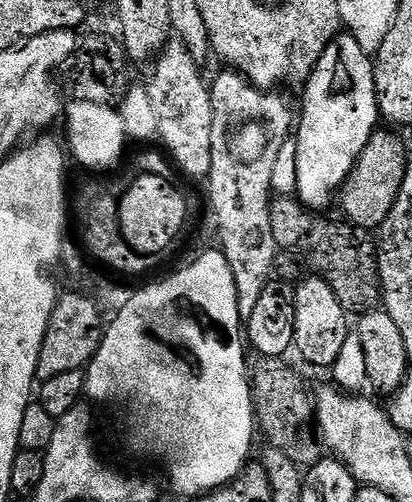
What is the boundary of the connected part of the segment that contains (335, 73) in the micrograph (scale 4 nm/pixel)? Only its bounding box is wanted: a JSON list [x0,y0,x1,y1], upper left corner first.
[297,34,381,210]

